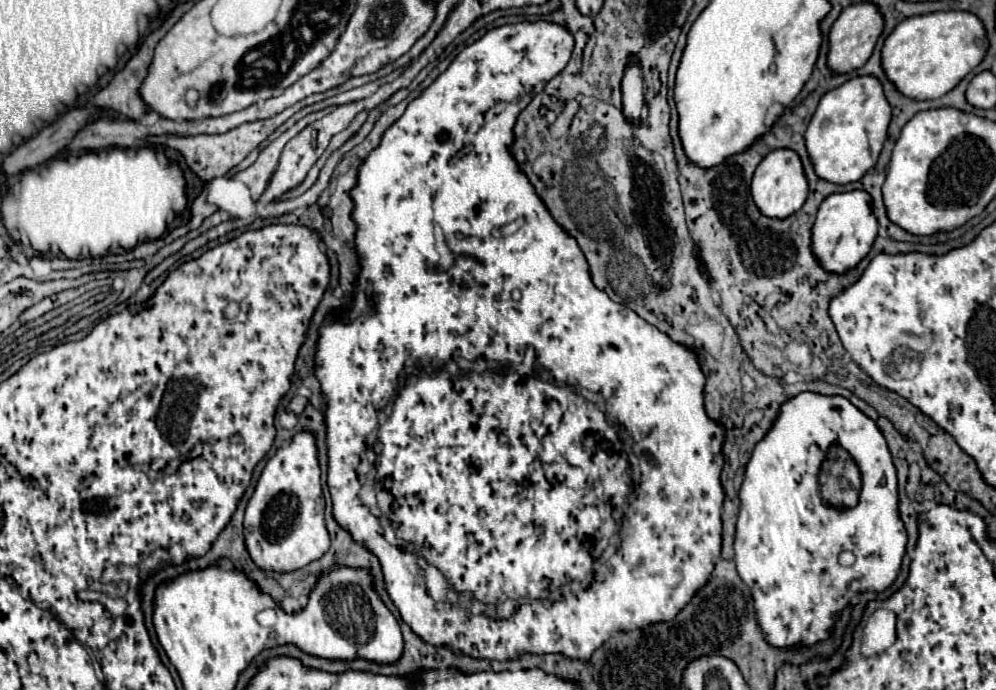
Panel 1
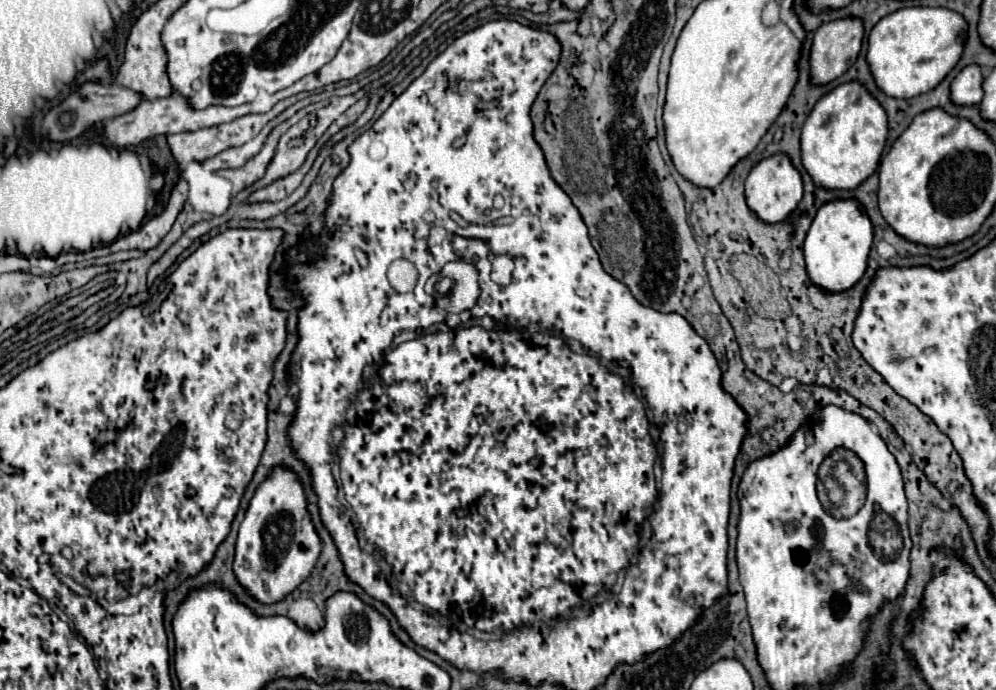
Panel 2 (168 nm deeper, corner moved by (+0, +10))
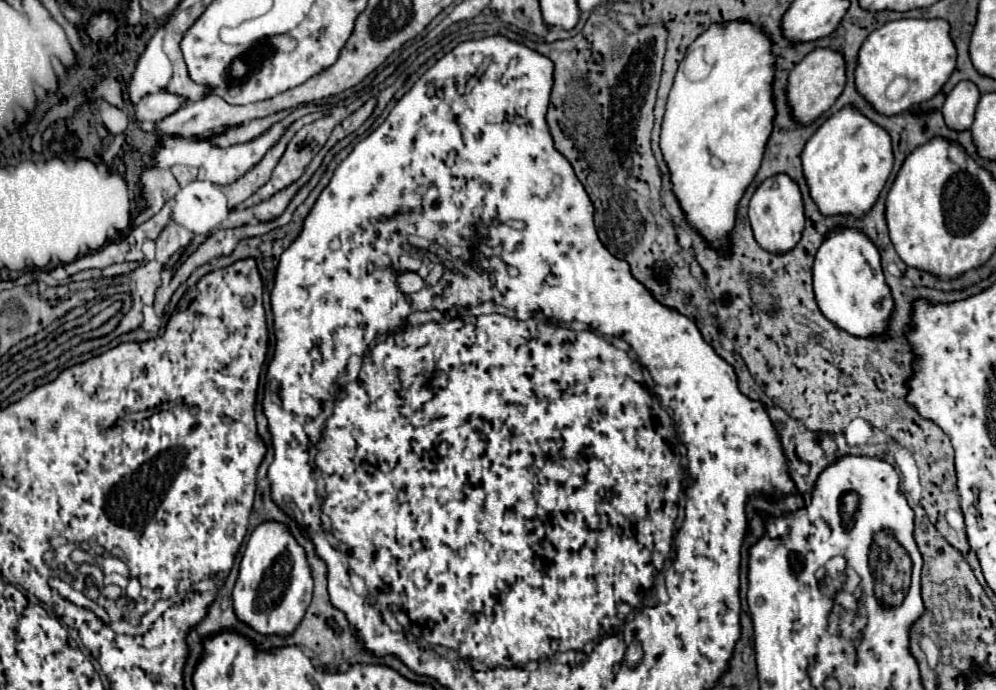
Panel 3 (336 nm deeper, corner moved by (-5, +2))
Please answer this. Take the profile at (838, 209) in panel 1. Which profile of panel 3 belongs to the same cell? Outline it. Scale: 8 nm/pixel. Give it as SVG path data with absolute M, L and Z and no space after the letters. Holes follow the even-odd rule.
M833 230L821 244L813 264L813 288L817 304L827 320L857 338L881 336L889 328L895 300L885 282L875 244L859 230Z

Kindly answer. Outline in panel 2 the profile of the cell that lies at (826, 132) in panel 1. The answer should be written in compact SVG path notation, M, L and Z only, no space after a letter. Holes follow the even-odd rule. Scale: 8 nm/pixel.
M858 80L838 84L824 94L802 128L802 164L814 184L830 190L852 190L880 164L888 136L886 110Z

